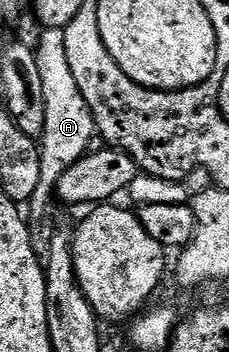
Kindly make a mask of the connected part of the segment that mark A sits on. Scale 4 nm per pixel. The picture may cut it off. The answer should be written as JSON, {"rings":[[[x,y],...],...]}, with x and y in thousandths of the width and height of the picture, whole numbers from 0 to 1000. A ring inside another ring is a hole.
{"rings":[[[210,77],[183,91],[170,134],[148,136],[162,196],[179,196],[179,253],[197,264],[197,366],[179,386],[179,523],[240,534],[258,497],[358,440],[384,438],[419,403],[415,335],[354,264],[284,151],[284,94],[266,77]]]}

